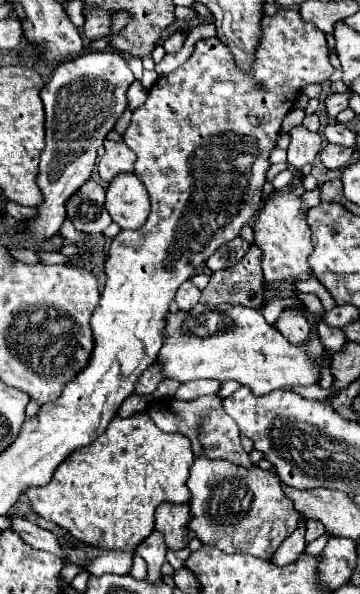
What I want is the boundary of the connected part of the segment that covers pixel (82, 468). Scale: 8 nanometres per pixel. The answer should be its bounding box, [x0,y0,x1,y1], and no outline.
[25,412,195,550]

